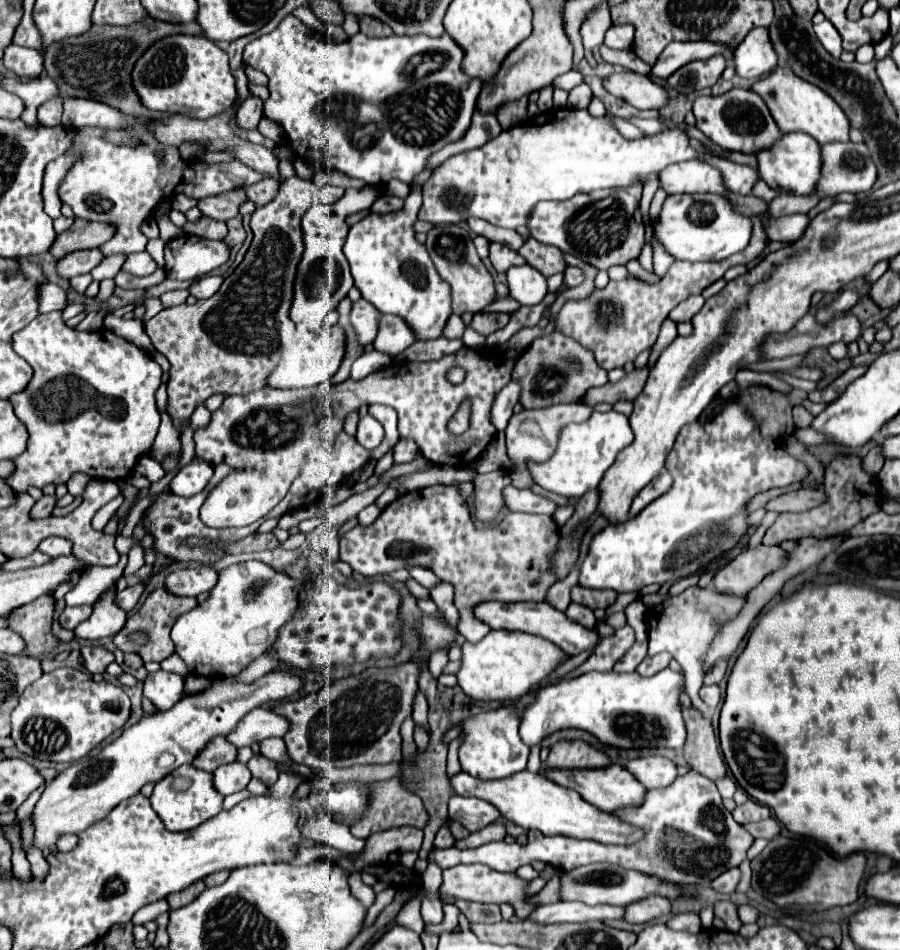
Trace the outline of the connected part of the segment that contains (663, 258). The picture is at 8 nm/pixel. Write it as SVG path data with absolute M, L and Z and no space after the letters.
M654 240L654 272L656 272L656 276L662 278L668 272L668 268L670 268L672 262L674 262L672 256L668 256L664 252L664 248L660 248L658 240Z

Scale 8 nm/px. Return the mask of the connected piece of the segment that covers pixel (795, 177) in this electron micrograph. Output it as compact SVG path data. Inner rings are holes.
M802 132L782 134L770 148L756 152L758 158L758 172L760 178L778 192L792 192L792 194L816 194L816 180L820 174L820 144L812 140L812 136Z

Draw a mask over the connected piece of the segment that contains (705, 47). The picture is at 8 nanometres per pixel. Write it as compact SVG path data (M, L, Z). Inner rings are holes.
M702 40L702 42L672 42L664 48L660 58L652 66L650 74L654 78L666 80L672 72L682 68L684 64L694 62L694 60L706 60L710 56L724 54L726 50L728 48L724 48L722 44L712 44L712 42L706 42L706 40Z

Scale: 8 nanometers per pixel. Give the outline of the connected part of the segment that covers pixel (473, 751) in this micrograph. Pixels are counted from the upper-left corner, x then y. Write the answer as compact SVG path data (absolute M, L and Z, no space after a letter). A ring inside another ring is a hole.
M530 692L522 696L516 704L508 704L498 710L488 710L480 712L478 716L472 716L470 720L460 722L460 748L458 748L458 758L460 766L464 772L472 774L474 778L482 780L494 780L494 778L506 778L516 772L522 772L528 762L528 752L530 748L522 742L518 736L518 726L520 726L520 714L536 700L536 692Z

